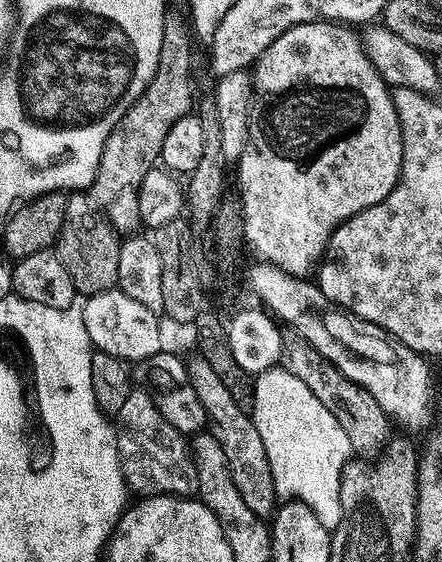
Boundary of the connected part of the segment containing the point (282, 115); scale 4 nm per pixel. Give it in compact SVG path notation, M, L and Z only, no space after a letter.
M318 21L295 25L278 37L251 67L249 132L245 138L241 160L235 165L237 179L241 182L239 198L241 213L245 216L245 243L253 246L261 254L258 256L262 260L276 267L284 267L287 273L298 277L308 276L311 269L318 266L319 253L324 252L325 244L339 225L346 223L355 213L363 213L363 209L371 209L371 205L379 205L379 201L383 201L383 197L391 193L391 189L401 175L403 141L393 96L383 77L375 69L375 65L369 60L362 36L359 37L356 33L352 26L342 25L339 22Z

